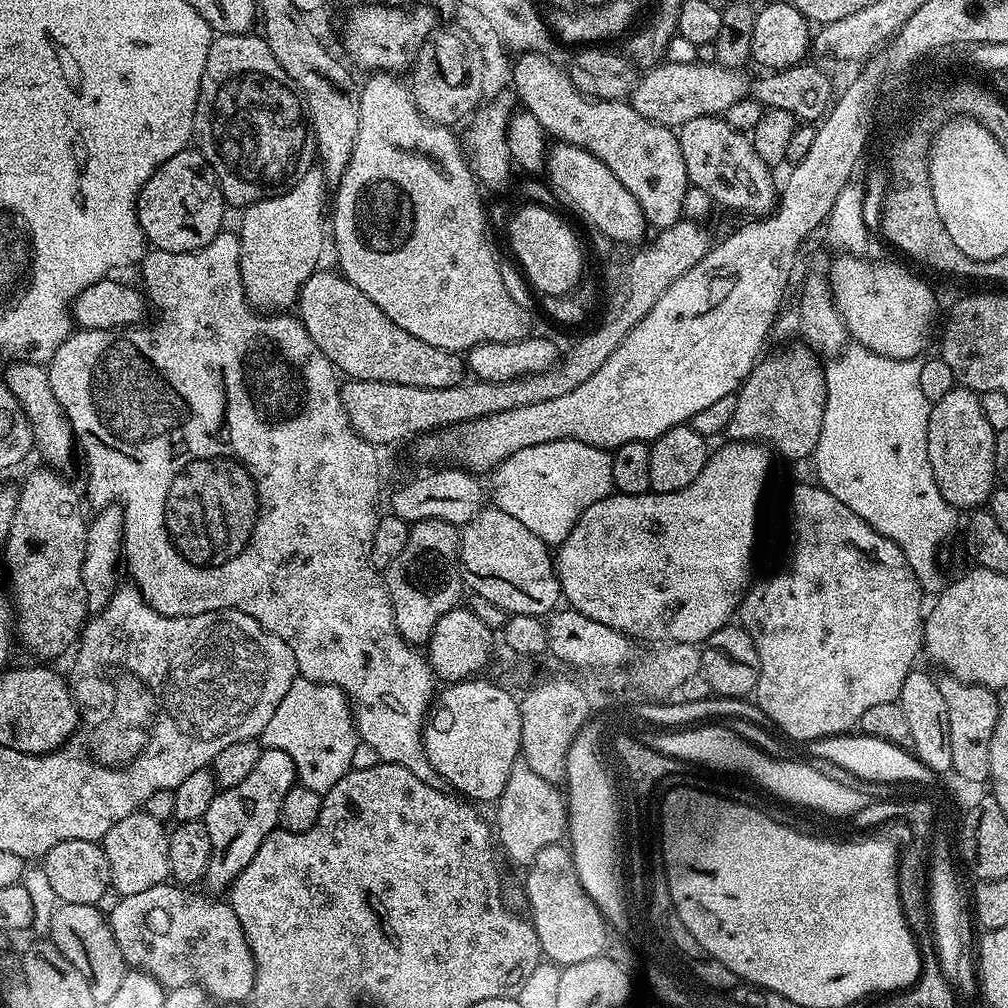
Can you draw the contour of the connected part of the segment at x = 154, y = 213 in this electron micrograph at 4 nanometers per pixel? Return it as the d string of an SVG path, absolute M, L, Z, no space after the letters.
M192 146L162 162L136 196L136 217L144 239L161 252L193 252L206 246L225 227L224 208L226 201L210 162Z

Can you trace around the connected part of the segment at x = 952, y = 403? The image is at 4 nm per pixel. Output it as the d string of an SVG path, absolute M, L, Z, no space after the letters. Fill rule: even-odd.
M955 386L928 409L928 457L942 498L957 510L976 510L989 503L997 487L996 432L982 414L982 402L971 388Z

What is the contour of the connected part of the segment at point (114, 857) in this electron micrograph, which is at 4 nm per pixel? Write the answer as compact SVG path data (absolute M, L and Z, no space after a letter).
M141 810L122 818L122 822L114 822L104 835L102 847L106 858L110 858L112 888L118 890L121 897L139 894L169 879L168 832L165 825L150 818L148 812Z

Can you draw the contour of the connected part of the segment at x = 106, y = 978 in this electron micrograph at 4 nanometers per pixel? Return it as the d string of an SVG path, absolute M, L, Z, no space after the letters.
M68 903L57 905L47 925L47 935L62 954L85 975L90 984L94 1002L103 1006L114 998L126 971L123 954L115 941L105 913L97 905Z

